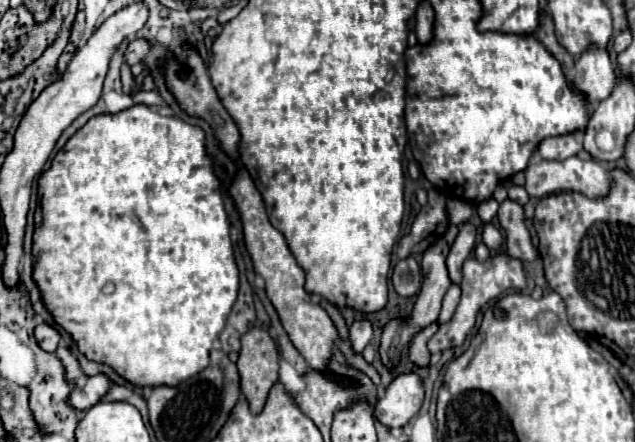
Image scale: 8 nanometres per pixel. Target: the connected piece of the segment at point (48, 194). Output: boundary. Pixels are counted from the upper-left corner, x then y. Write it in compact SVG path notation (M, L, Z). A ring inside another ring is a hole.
M132 105L130 109L126 111L120 111L120 113L106 113L106 115L96 115L92 117L84 127L80 127L70 139L68 143L56 153L56 157L52 159L52 165L48 171L44 171L38 179L38 193L40 193L40 207L42 207L42 225L40 225L40 231L34 233L34 243L32 243L32 255L36 257L34 261L34 271L32 271L32 279L36 283L36 287L40 289L40 295L42 295L42 303L44 307L48 309L48 313L54 317L56 325L60 325L72 339L74 343L78 345L80 353L86 355L86 359L90 361L96 361L96 363L104 363L104 365L110 365L122 379L126 379L128 383L136 385L136 387L160 387L160 385L168 385L168 387L176 387L178 383L194 377L198 371L206 369L208 367L208 351L210 351L210 345L218 339L218 335L222 333L224 325L226 325L226 317L238 297L238 269L236 269L236 263L234 263L234 251L232 251L232 243L230 243L230 225L228 225L228 217L226 217L226 211L224 211L224 201L222 201L222 185L220 185L220 179L214 175L214 165L212 161L208 159L206 155L206 147L204 147L204 131L196 125L188 125L184 123L182 119L176 119L176 117L162 117L160 113L152 111L150 107L146 105Z

